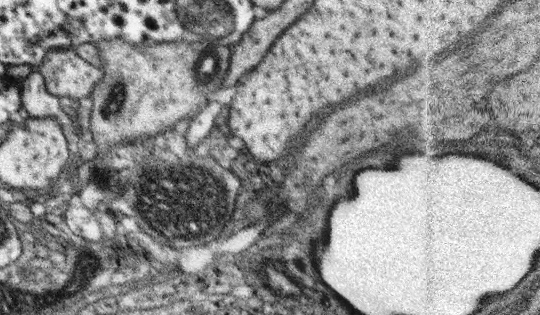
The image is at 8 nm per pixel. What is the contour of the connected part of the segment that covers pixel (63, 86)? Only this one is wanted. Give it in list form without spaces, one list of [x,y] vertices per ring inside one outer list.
[[[75,49],[48,51],[43,56],[43,62],[36,68],[44,78],[45,88],[50,95],[69,97],[74,103],[80,98],[92,97],[96,83],[103,78],[104,72],[101,67],[86,63]]]

